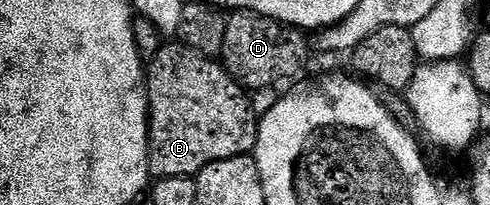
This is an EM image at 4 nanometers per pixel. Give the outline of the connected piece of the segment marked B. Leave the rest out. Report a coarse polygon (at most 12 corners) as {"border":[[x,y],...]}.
{"border":[[220,60],[147,65],[149,173],[252,154],[259,115]]}

